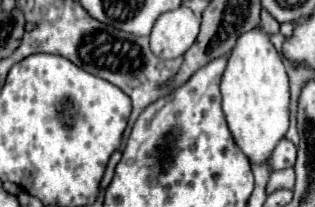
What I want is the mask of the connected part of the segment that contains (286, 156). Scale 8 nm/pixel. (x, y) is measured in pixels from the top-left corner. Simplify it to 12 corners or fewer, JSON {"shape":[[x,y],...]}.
{"shape":[[290,140],[276,146],[270,168],[294,166],[296,146]]}

